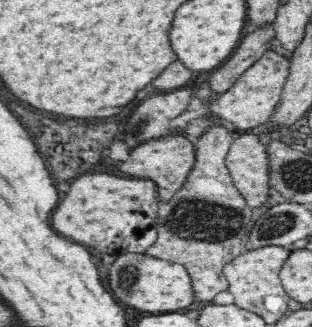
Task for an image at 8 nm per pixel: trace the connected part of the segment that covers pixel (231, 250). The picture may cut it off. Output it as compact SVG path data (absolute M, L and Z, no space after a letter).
M213 124L193 143L195 148L194 166L185 183L175 192L175 195L168 202L161 203L161 209L158 209L158 223L163 223L165 227L159 227L155 243L147 248L145 253L147 256L160 260L179 262L184 265L191 278L194 297L198 301L212 300L215 295L227 290L225 265L233 261L237 255L248 251L245 241L247 231L251 231L251 225L253 225L251 223L251 207L246 204L243 196L232 184L231 174L225 165L233 140L225 127Z

